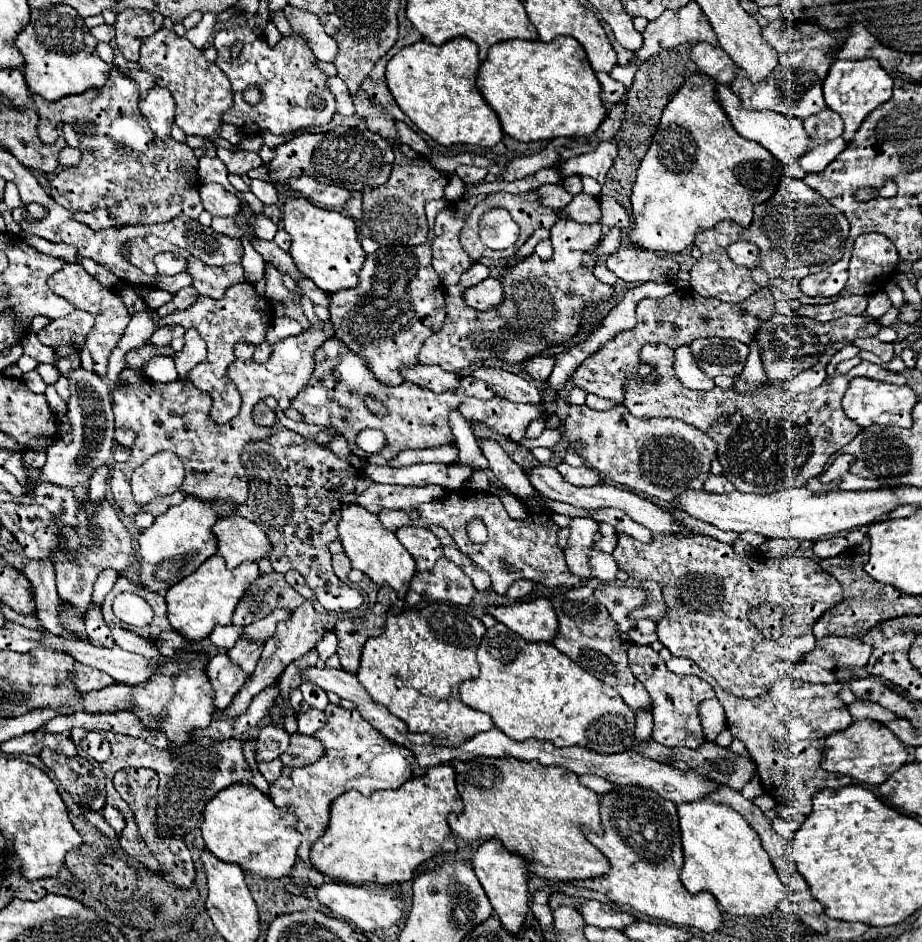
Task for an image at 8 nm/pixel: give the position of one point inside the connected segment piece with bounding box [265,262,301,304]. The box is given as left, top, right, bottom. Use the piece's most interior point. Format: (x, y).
(275, 290)

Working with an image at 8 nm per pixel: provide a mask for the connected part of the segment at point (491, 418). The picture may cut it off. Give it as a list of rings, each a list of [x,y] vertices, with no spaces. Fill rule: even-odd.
[[[493,396],[489,400],[479,398],[465,398],[459,406],[459,412],[467,420],[481,420],[501,436],[519,442],[525,436],[527,426],[533,420],[545,416],[543,406],[531,404],[515,404],[501,396]]]

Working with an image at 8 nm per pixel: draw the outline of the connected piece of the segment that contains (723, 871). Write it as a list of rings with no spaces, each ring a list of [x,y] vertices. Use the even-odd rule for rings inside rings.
[[[697,800],[677,806],[681,816],[683,842],[683,876],[681,882],[691,894],[711,892],[719,906],[733,916],[769,916],[789,896],[787,886],[777,876],[769,854],[765,852],[757,832],[733,808]]]

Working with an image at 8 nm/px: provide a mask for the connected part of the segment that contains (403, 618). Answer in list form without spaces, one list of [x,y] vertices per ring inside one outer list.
[[[429,604],[425,608],[411,608],[401,614],[389,614],[385,622],[385,632],[365,642],[357,678],[375,704],[385,706],[393,716],[407,722],[409,732],[429,732],[433,736],[433,744],[437,746],[447,742],[449,746],[461,746],[477,732],[493,728],[491,716],[465,706],[459,698],[459,684],[463,680],[473,680],[479,676],[475,652],[485,630],[487,628],[481,620],[473,618],[453,604]]]

